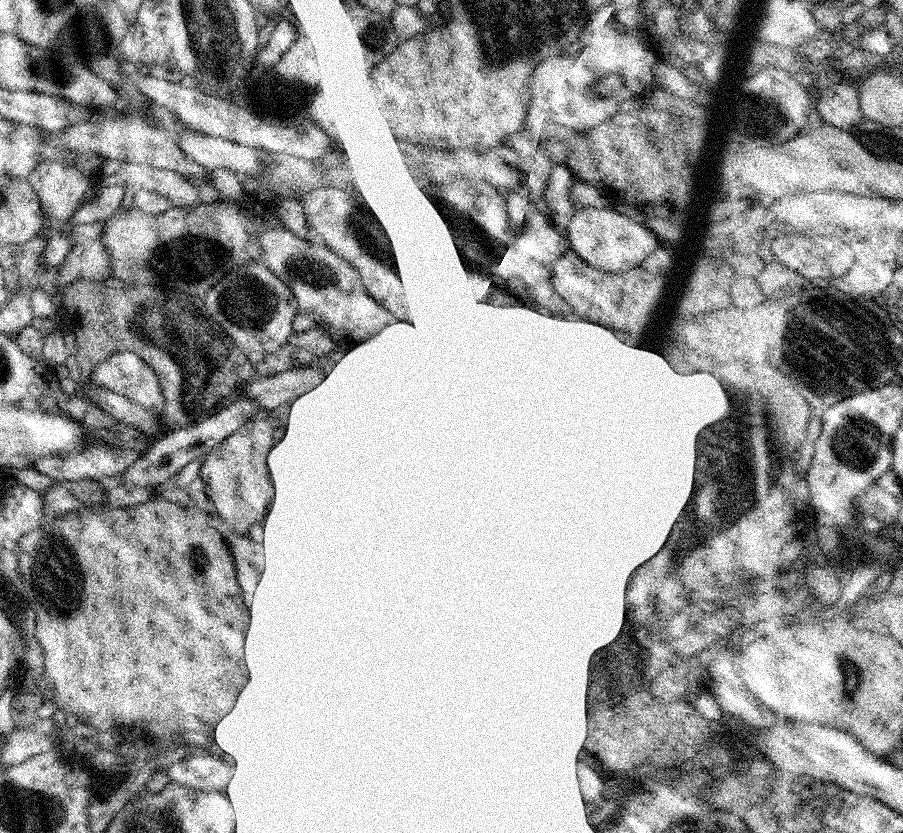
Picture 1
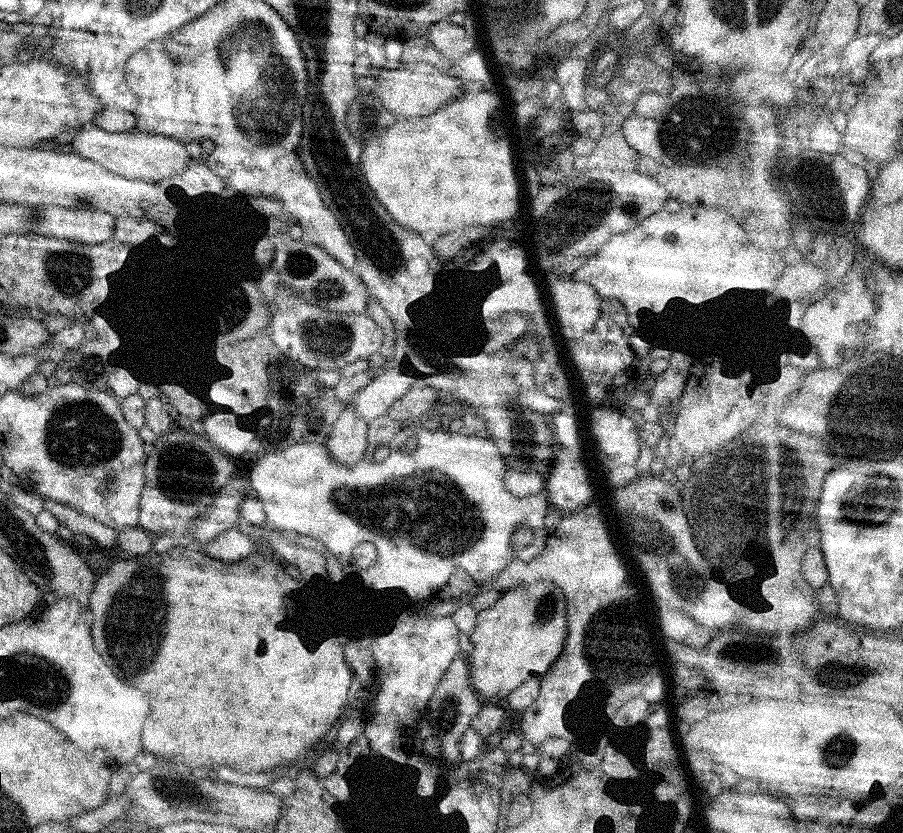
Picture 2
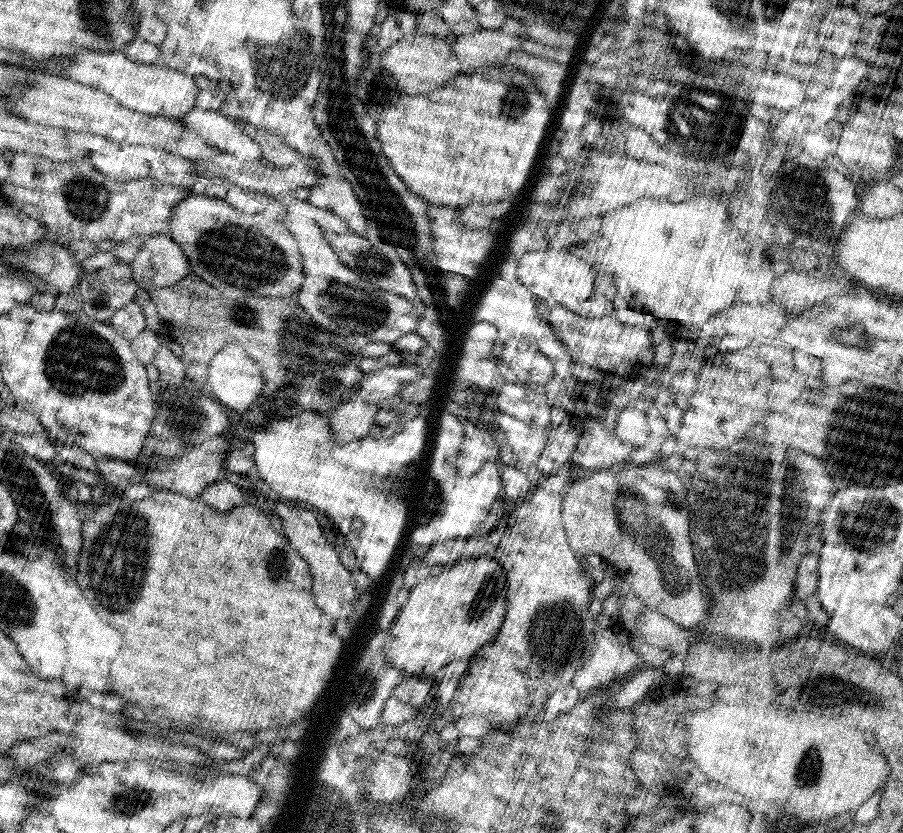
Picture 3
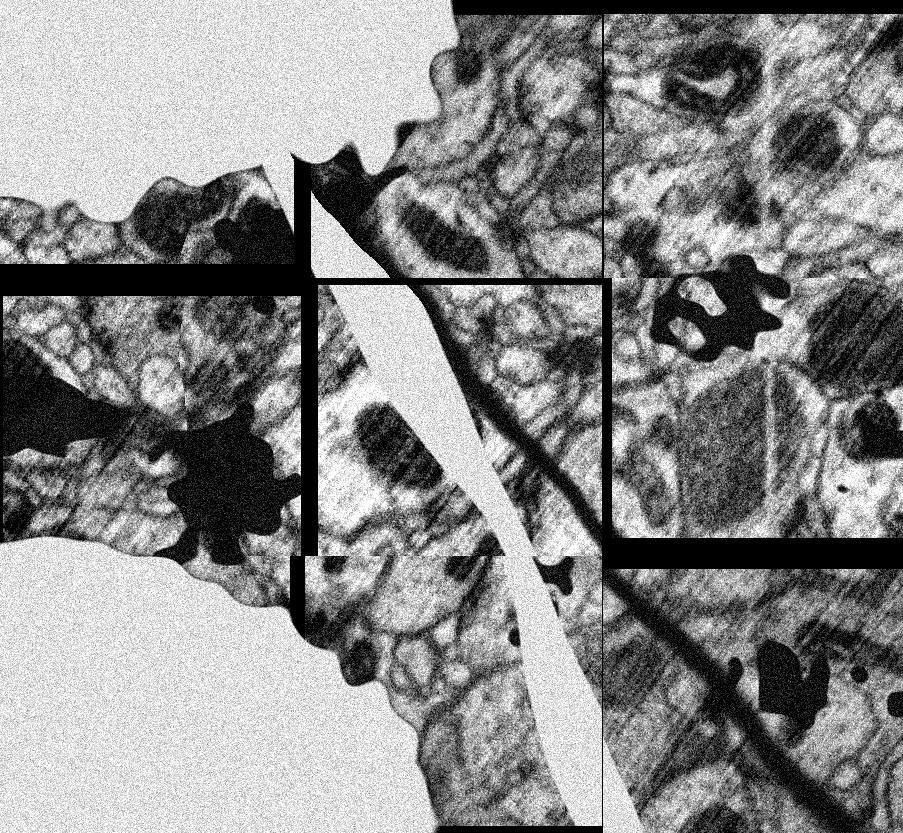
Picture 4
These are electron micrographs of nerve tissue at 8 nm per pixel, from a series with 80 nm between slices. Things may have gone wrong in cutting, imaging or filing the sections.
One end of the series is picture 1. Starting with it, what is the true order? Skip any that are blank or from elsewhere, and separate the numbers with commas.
1, 4, 3, 2

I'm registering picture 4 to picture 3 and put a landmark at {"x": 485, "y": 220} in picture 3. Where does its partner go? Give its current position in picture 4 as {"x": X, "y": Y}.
{"x": 439, "y": 190}

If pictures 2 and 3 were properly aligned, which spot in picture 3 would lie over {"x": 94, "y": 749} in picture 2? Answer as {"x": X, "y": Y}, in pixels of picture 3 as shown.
{"x": 60, "y": 680}

